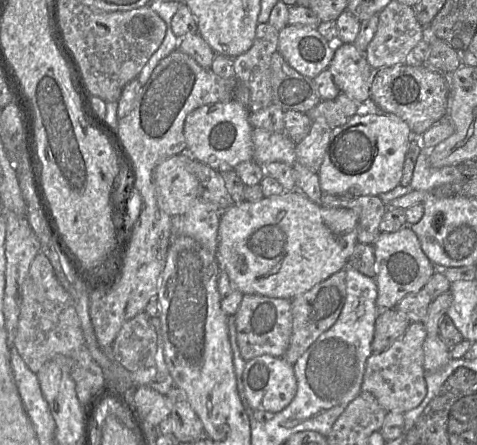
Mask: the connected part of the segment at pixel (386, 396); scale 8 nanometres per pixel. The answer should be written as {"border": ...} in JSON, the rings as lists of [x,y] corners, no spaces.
{"border":[[[411,322],[405,333],[387,350],[372,353],[367,360],[361,391],[374,396],[387,412],[403,413],[416,408],[427,394],[423,343],[427,337],[422,322]]]}

